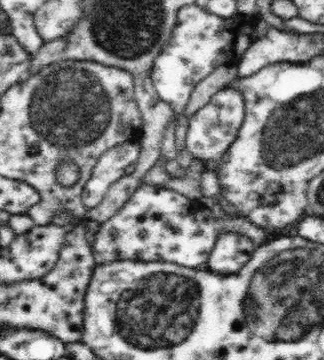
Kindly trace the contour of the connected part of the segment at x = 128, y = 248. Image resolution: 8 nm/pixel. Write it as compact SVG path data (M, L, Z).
M140 184L131 198L119 208L109 220L99 225L95 234L92 252L96 265L114 263L123 260L167 261L185 268L201 268L205 266L219 236L223 232L235 232L256 246L262 245L269 238L269 232L259 228L251 220L240 215L223 213L218 217L207 217L205 212L191 208L191 200L184 195L163 186Z

